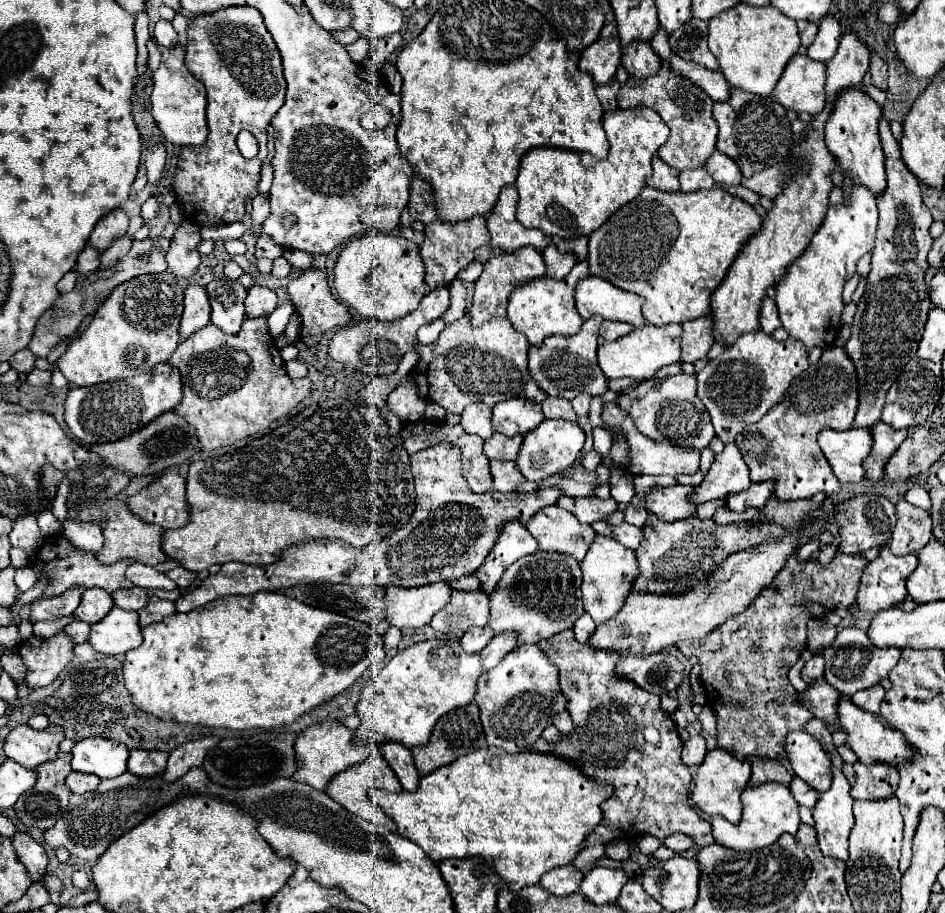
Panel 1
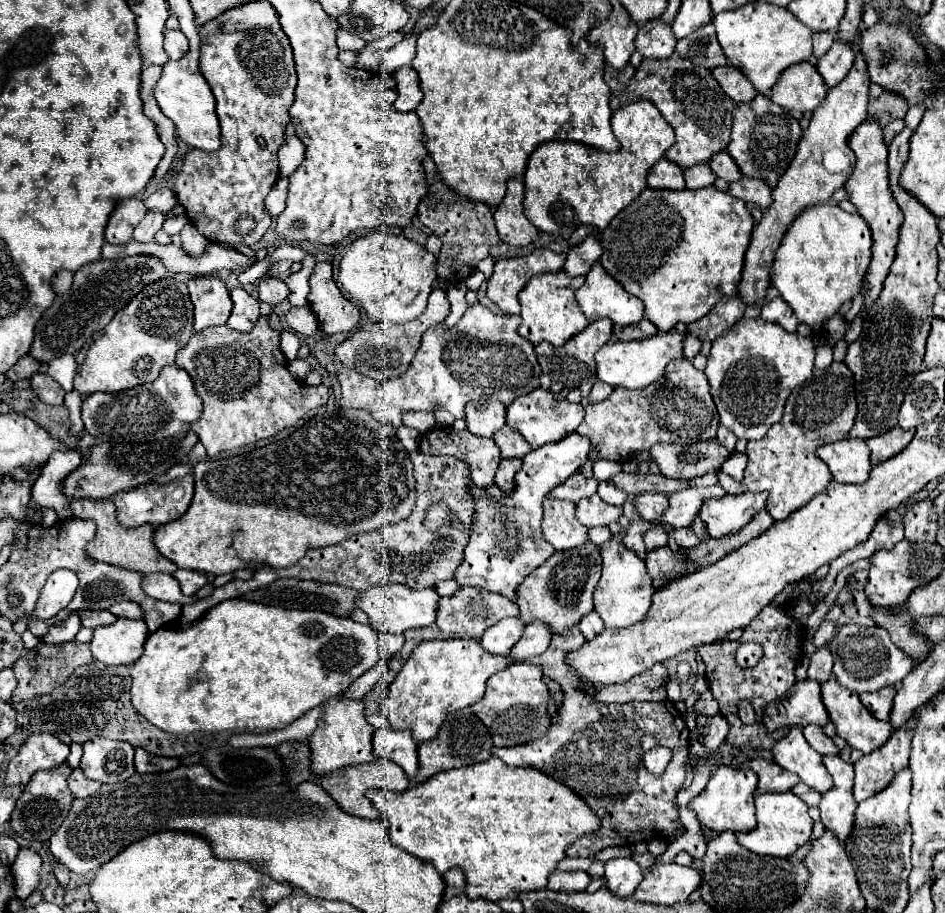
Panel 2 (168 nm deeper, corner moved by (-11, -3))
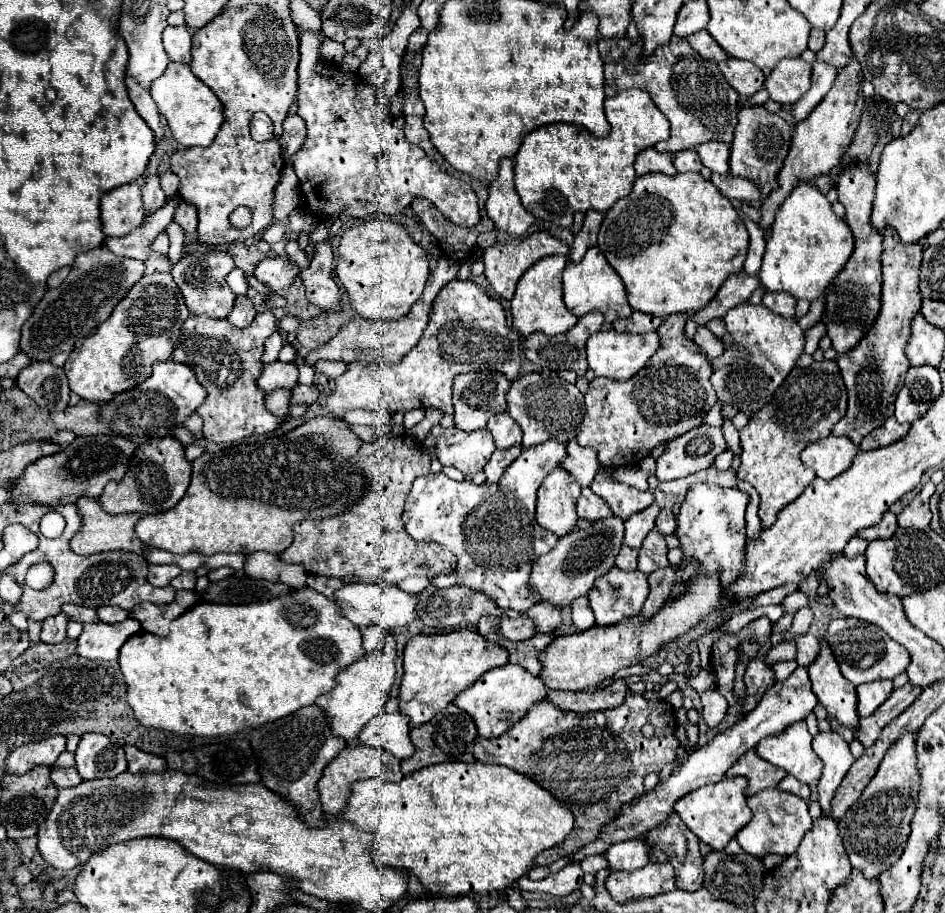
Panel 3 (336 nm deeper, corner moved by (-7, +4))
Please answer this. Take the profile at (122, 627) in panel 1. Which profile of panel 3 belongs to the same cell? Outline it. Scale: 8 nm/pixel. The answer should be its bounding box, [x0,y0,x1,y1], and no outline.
[76,618,140,660]

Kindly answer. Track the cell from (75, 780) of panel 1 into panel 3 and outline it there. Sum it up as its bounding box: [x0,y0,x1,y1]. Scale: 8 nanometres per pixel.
[50,768,82,788]

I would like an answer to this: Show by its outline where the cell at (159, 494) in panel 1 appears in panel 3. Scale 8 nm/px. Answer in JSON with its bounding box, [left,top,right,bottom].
[98,438,190,514]

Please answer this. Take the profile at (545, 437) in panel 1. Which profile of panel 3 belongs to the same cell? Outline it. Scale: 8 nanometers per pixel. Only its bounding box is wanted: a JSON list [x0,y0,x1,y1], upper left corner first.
[402,440,566,612]

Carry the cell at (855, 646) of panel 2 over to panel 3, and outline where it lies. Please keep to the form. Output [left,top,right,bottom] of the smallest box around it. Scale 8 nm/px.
[826,618,910,684]

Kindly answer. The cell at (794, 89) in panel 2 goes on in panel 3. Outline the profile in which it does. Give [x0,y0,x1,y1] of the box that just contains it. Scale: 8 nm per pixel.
[764,58,812,104]

